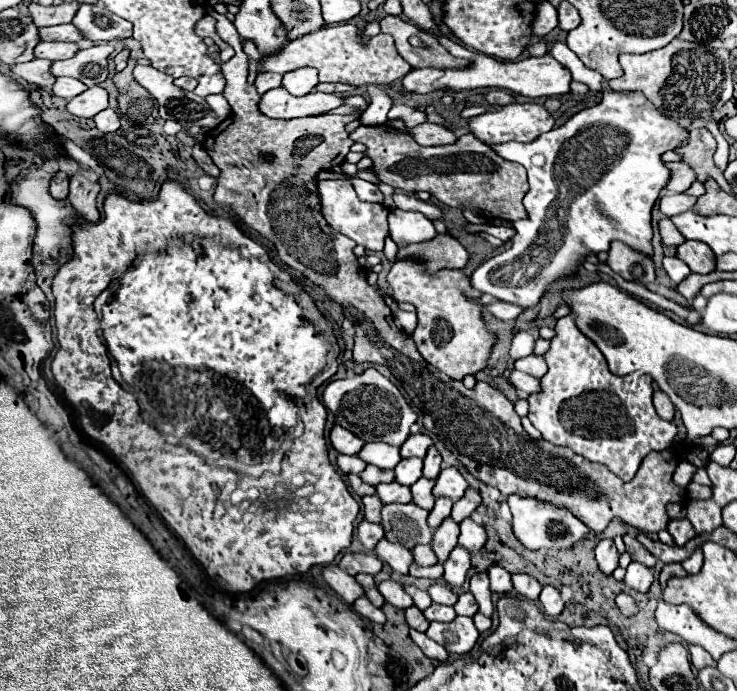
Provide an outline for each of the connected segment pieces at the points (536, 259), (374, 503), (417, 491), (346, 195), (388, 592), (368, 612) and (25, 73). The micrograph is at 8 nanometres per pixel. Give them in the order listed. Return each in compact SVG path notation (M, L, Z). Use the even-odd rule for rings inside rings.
M605 91L599 105L579 111L565 125L539 135L535 143L511 141L495 145L495 151L503 159L521 163L527 171L531 187L523 199L527 219L513 223L517 235L513 237L513 245L507 251L475 267L469 277L471 285L477 291L489 293L499 301L529 309L539 303L539 297L549 283L563 275L571 275L583 261L583 255L607 252L614 240L635 247L643 255L653 255L651 209L659 197L659 191L669 181L669 169L663 167L661 155L669 149L675 149L685 139L687 131L679 127L673 119L651 107L651 103L641 93Z
M377 495L361 497L361 505L363 505L365 521L369 521L369 523L379 523L379 511L381 511L381 501L379 501L379 497L377 497Z
M417 479L409 489L411 489L411 495L413 495L413 503L415 505L419 505L419 507L423 507L423 509L427 509L427 511L431 511L431 507L433 507L433 503L435 503L435 497L433 497L433 493L431 493L431 489L433 489L433 485L435 485L435 481L429 481L429 479Z
M347 179L319 181L317 187L319 187L319 201L321 201L323 219L327 219L327 223L337 233L353 239L357 245L363 245L369 251L383 251L383 241L385 241L387 233L389 233L389 227L387 227L389 209L385 209L385 205L359 201L359 197L355 195L353 185Z
M383 581L381 585L377 585L379 593L385 597L385 603L397 607L397 609L407 609L413 605L411 597L403 591L403 585L401 583L395 583L395 581Z
M359 597L359 599L353 603L353 609L355 609L355 613L359 613L361 617L365 617L365 619L369 619L369 621L373 621L373 623L383 623L383 621L385 621L383 611L377 609L377 607L373 607L367 597Z
M33 59L33 61L27 61L27 63L13 65L11 73L21 77L21 79L25 79L31 85L51 87L55 83L55 77L51 75L49 67L51 67L51 61L47 61L47 59Z

